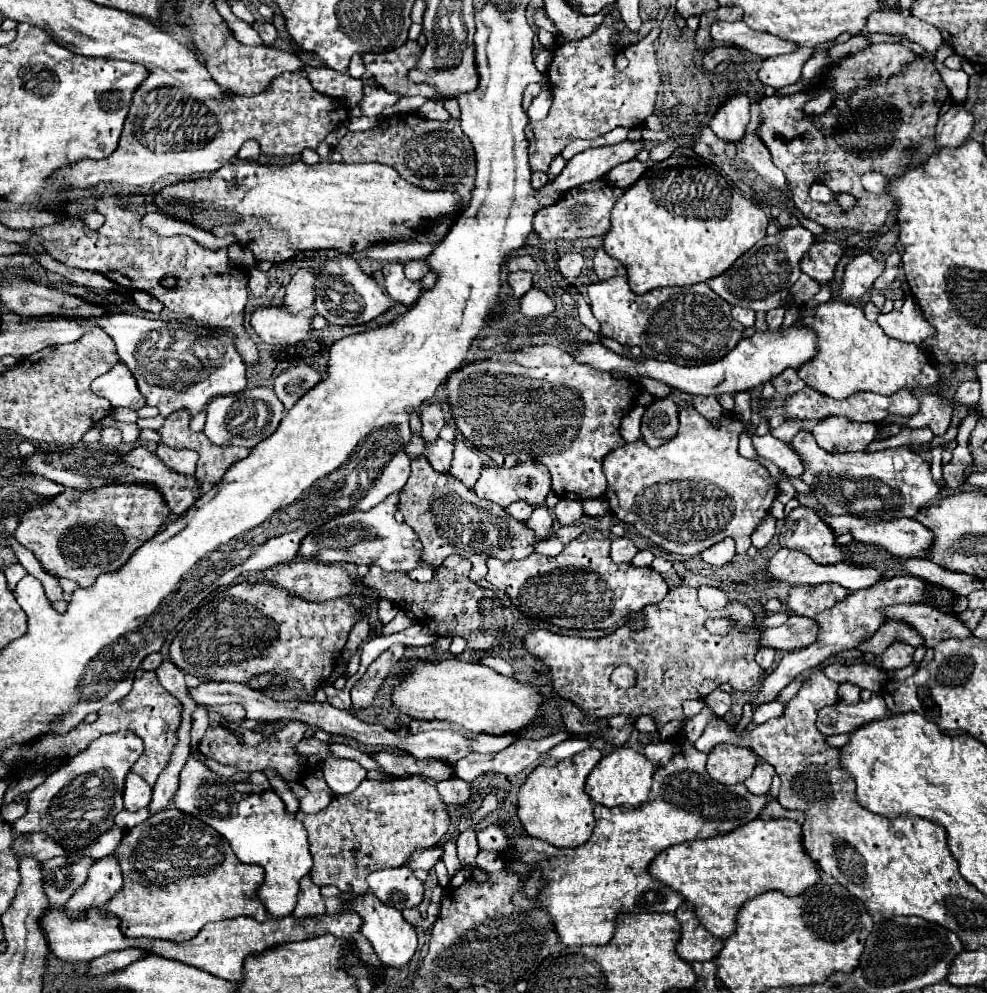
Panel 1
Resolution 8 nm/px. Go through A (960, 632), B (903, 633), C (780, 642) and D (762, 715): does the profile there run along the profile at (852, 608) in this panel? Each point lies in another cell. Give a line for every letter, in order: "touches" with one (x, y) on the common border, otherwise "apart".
A: touches (907, 605)
B: touches (875, 632)
C: touches (815, 638)
D: touches (764, 702)

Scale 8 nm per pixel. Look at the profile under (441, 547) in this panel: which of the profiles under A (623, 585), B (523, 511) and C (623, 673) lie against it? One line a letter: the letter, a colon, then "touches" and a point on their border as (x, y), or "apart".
A: touches (496, 558)
B: touches (512, 517)
C: apart

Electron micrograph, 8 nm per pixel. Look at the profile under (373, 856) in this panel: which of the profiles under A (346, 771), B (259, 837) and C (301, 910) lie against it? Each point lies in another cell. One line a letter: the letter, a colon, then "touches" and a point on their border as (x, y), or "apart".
A: touches (349, 792)
B: touches (307, 839)
C: touches (313, 882)

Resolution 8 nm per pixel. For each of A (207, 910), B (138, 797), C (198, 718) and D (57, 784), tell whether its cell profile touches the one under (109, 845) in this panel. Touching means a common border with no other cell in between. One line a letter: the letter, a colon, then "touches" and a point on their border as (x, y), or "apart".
A: touches (119, 843)
B: apart
C: apart
D: touches (100, 836)

